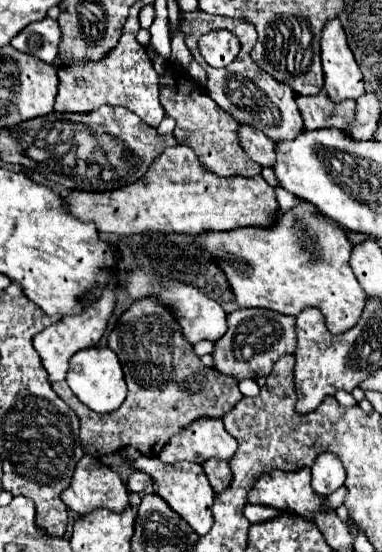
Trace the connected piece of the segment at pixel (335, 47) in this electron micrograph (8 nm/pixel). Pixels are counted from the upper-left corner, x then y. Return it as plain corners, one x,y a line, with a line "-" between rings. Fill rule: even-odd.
337,18
327,20
321,30
321,62
325,92
331,100
357,100
363,94
363,76
347,46
345,32

